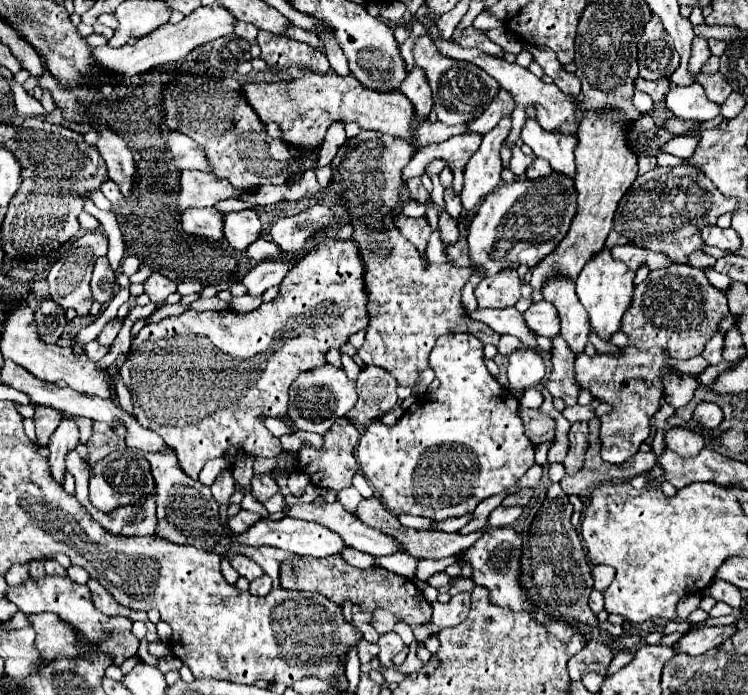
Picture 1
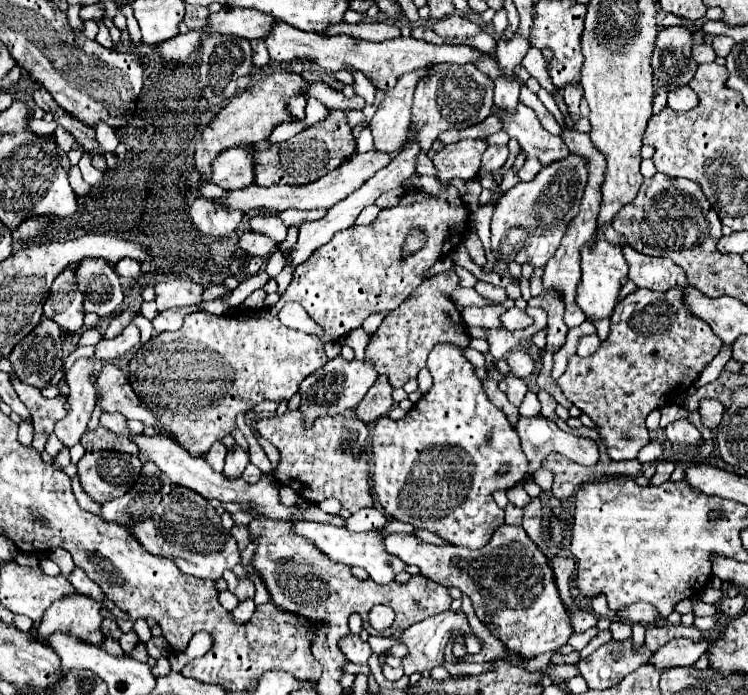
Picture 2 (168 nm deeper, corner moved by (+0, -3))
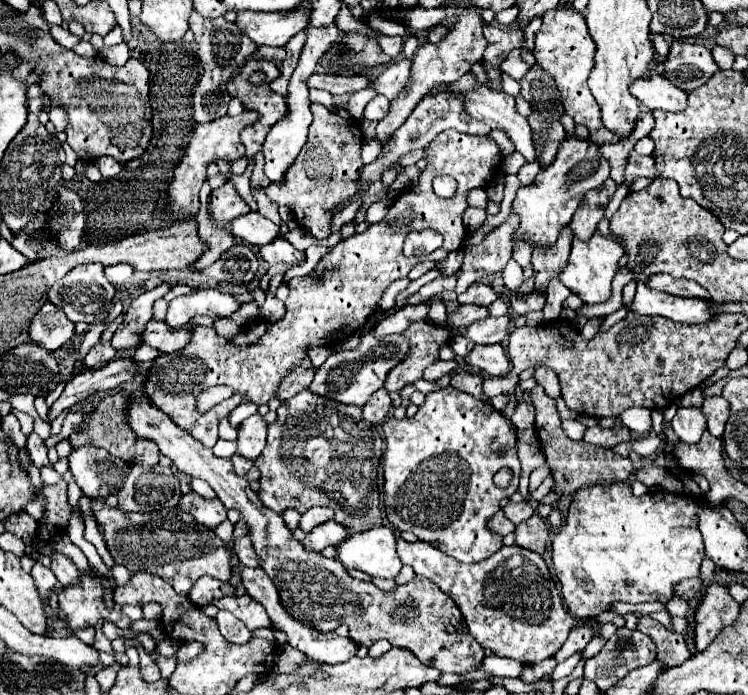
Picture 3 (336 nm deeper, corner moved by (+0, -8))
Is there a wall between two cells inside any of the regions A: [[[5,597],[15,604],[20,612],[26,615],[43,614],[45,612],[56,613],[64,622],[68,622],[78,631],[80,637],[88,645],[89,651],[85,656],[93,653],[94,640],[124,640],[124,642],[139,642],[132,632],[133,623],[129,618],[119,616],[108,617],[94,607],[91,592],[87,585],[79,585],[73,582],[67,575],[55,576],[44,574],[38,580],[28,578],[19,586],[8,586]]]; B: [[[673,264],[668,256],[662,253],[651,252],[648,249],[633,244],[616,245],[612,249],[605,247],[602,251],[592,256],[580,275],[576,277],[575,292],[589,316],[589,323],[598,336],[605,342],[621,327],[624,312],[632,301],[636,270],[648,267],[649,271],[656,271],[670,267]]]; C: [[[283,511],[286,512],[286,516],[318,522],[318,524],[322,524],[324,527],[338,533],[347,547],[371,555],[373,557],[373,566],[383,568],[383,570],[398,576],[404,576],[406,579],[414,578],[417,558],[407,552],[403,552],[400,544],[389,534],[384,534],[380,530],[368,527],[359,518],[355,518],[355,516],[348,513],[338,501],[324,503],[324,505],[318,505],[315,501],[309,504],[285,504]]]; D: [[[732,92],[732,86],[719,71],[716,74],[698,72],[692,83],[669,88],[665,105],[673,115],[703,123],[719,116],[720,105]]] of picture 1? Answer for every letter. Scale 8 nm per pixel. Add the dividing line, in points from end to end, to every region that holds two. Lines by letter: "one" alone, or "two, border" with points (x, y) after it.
A: one
B: two, border (611, 249), (610, 253), (616, 259), (623, 261), (634, 273)
C: two, border (401, 551), (387, 555), (373, 557)
D: two, border (695, 81), (703, 88), (704, 94), (712, 102), (719, 105)

